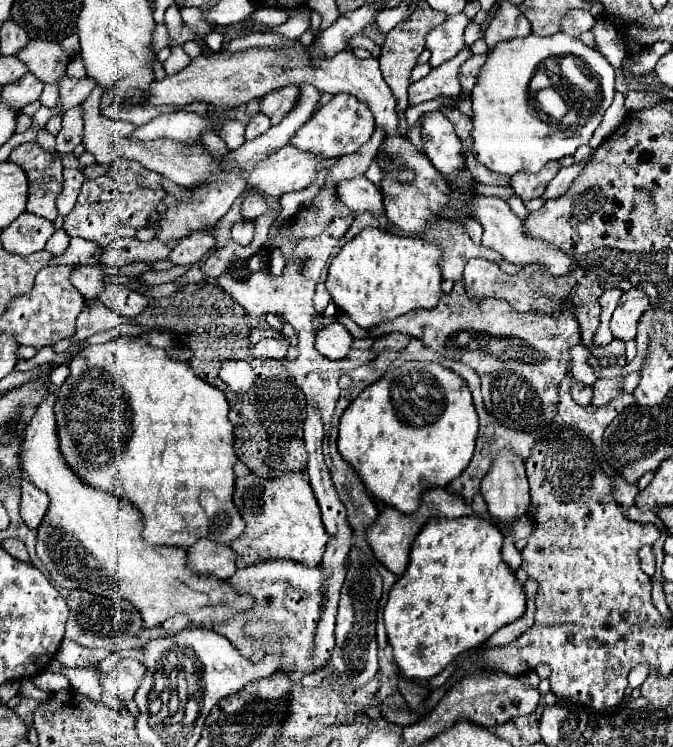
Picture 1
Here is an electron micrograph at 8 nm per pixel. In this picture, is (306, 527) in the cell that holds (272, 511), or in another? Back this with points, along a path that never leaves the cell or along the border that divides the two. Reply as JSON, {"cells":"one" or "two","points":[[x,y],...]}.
{"cells":"one","points":[[286,504]]}

